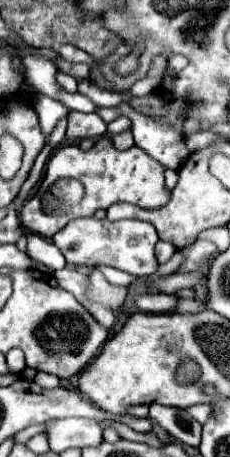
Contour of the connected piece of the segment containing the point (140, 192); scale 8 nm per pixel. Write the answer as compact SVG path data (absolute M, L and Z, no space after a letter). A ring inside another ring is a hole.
M102 136L96 140L96 144L90 150L80 150L78 146L62 146L58 148L52 158L46 164L44 180L40 182L36 194L22 206L22 226L34 234L40 234L44 238L52 238L56 232L60 232L70 220L92 216L100 208L108 208L116 202L130 202L140 208L162 208L162 204L168 204L170 190L164 184L164 166L150 158L144 150L138 146L132 146L128 150L118 150L110 136Z

